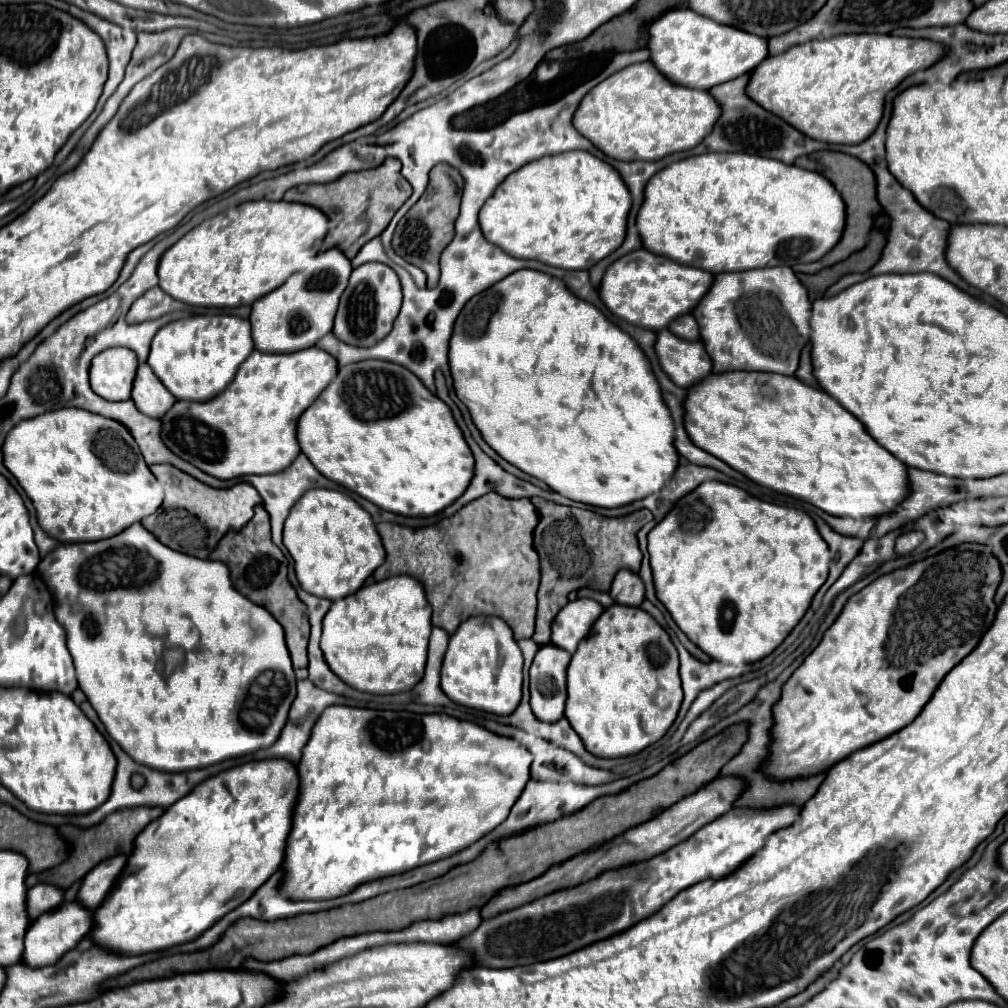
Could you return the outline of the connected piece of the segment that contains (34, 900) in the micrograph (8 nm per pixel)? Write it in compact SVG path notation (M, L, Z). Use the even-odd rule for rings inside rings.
M38 883L36 887L32 887L28 891L28 915L30 919L36 919L40 917L42 913L58 907L64 899L64 889L56 887L54 891L54 885L48 885L48 883Z

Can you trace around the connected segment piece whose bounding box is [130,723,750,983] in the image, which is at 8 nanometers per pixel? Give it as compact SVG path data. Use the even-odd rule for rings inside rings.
M734 723L722 733L698 743L686 755L668 763L654 777L642 779L618 795L598 797L572 815L564 815L546 825L530 827L522 831L520 835L518 833L514 837L510 835L508 839L502 837L496 843L492 841L472 863L462 865L458 867L458 871L450 871L448 875L440 879L434 879L430 883L424 883L412 889L378 895L362 903L342 905L330 911L304 913L304 915L294 915L294 917L278 919L278 921L258 921L252 917L244 917L244 919L238 919L234 925L230 925L226 933L208 949L198 951L198 953L172 955L172 957L164 957L160 961L148 963L132 971L130 981L134 983L140 979L160 979L160 977L170 977L176 973L198 973L198 971L210 971L210 969L236 969L236 967L242 969L242 961L246 957L252 957L256 961L276 961L288 955L306 955L334 943L334 939L354 937L354 935L370 933L370 931L398 931L422 919L442 919L448 913L462 913L472 907L480 909L504 887L516 887L520 883L532 881L544 875L550 865L552 867L560 865L562 861L572 859L572 855L576 853L582 853L586 849L590 851L596 845L600 847L604 841L610 841L616 835L626 833L630 827L636 827L654 819L664 809L678 803L678 799L684 799L686 795L692 795L694 791L710 783L710 779L718 777L722 767L734 755L740 753L742 745L748 741L748 727L750 727L748 723Z

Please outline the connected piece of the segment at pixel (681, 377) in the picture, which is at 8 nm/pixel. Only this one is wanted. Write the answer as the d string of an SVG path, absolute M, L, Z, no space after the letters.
M662 329L656 333L654 351L662 371L672 379L672 383L678 383L678 387L688 389L712 373L712 363L702 341L690 343L678 339L668 329Z

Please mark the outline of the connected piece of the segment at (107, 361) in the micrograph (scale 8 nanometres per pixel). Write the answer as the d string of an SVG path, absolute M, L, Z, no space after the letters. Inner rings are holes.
M126 347L106 349L92 359L90 387L96 395L108 401L126 401L130 399L136 367L138 359L134 351Z

